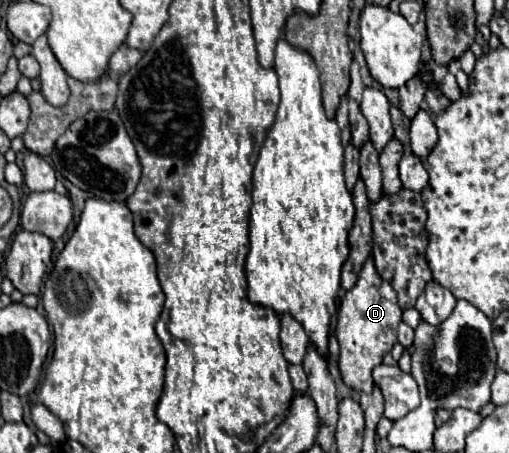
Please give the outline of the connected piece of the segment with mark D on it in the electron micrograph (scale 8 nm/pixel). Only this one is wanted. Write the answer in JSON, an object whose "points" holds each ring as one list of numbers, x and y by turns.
{"points":[[372,256,364,262,356,284,346,290,340,308,338,308,338,326,336,326,336,338,340,344,340,372,344,384,358,392,372,392,374,380,372,380,372,368,376,364,382,364,382,358,386,352,392,350,396,344,396,328,402,320,402,310,396,300,396,292,392,286,382,280,376,272]]}

